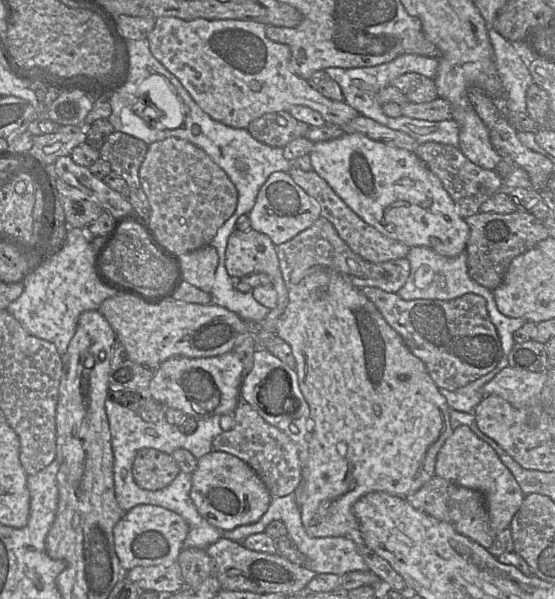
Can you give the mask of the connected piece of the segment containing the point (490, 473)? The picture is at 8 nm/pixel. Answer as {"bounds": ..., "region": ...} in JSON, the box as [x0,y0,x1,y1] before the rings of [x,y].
{"bounds":[435,425,525,536],"region":[[[466,425],[454,429],[440,448],[435,463],[435,475],[483,494],[494,536],[510,527],[512,518],[525,497],[514,475],[495,450]]]}

